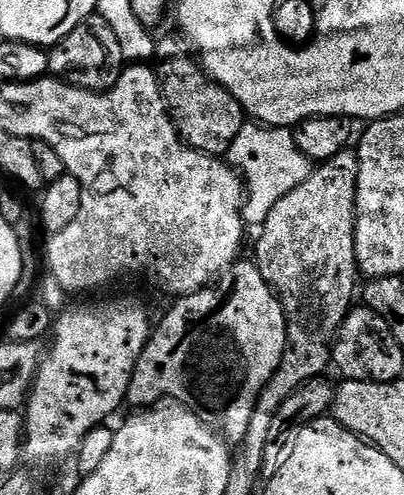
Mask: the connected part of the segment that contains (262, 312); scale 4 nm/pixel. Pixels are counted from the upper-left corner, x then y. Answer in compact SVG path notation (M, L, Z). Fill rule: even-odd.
M251 259L236 261L207 288L189 293L174 303L176 305L164 315L163 322L160 325L158 322L147 338L147 346L135 364L127 401L159 403L162 397L168 397L168 402L193 411L193 415L219 434L228 446L239 447L249 429L255 404L277 371L287 346L287 316L283 305Z

